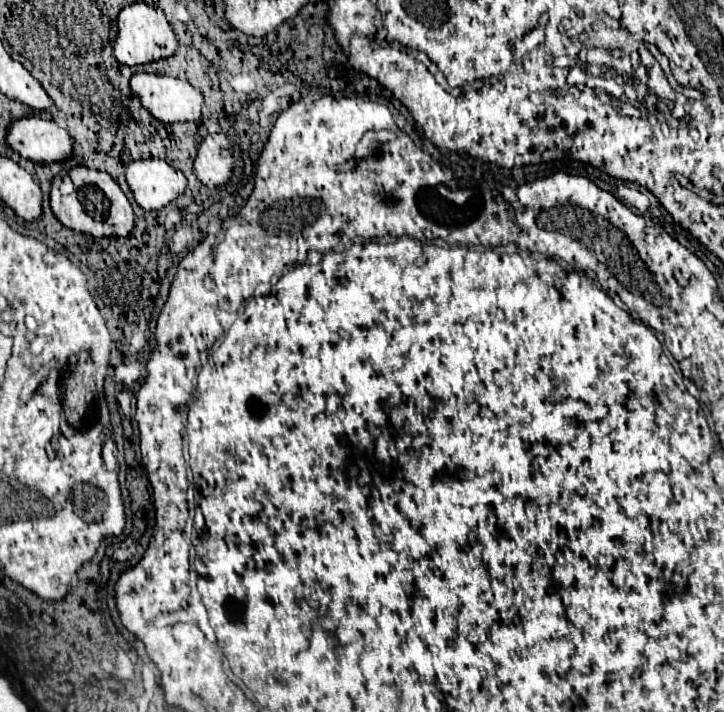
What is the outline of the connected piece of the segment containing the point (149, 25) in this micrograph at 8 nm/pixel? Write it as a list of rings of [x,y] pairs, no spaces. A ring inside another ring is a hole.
[[[135,3],[125,7],[119,13],[119,35],[115,41],[115,57],[123,65],[145,65],[151,61],[167,59],[175,55],[179,45],[179,37],[169,25],[165,13],[161,9],[155,9],[147,3]]]

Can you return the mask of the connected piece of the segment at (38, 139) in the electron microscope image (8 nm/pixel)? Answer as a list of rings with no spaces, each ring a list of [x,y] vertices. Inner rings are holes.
[[[23,117],[7,131],[7,143],[33,163],[57,163],[73,157],[73,139],[67,129],[41,117]]]

